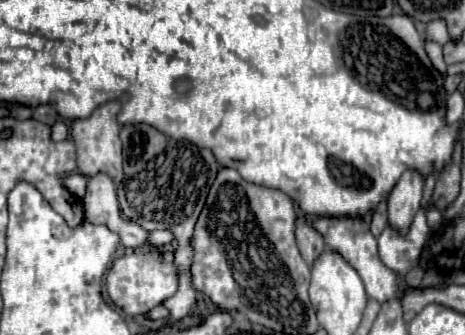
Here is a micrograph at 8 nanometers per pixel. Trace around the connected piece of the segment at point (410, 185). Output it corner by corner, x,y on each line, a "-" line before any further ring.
406,170
388,196
388,222
398,232
406,232
412,224
422,200
424,176
418,170

